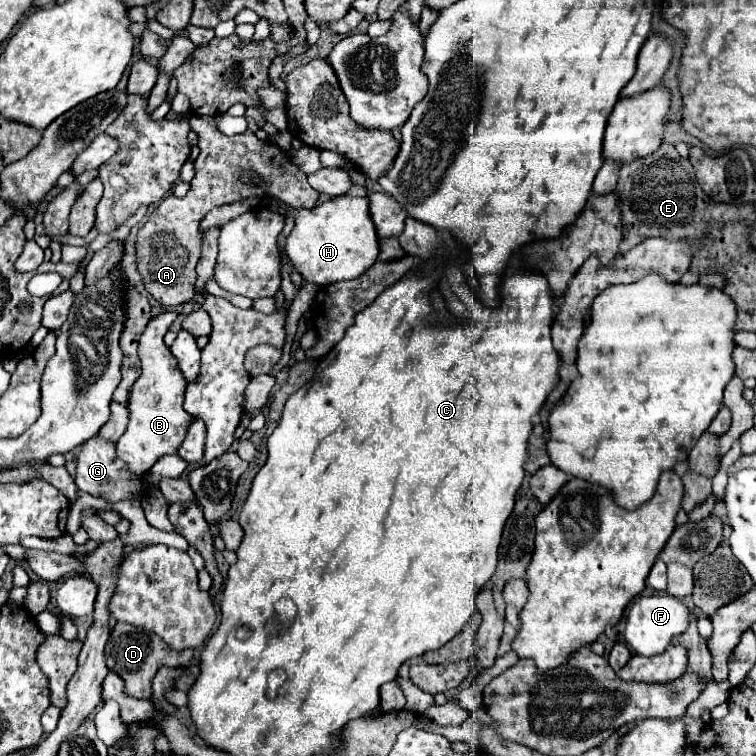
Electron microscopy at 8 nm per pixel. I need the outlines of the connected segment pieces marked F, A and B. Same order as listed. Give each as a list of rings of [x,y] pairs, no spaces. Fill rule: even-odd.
[[[655,594],[655,596],[639,598],[629,608],[625,640],[641,656],[661,654],[665,652],[665,648],[671,644],[675,636],[681,636],[689,628],[689,616],[691,616],[691,610],[679,598],[673,598],[669,594]]]
[[[191,116],[191,128],[199,134],[201,154],[195,160],[195,178],[187,196],[175,198],[167,196],[153,210],[149,220],[139,228],[135,250],[137,250],[137,270],[141,272],[145,290],[161,306],[181,306],[195,296],[195,264],[201,254],[203,236],[199,234],[201,218],[215,206],[223,206],[235,200],[243,200],[261,194],[271,186],[269,182],[285,182],[285,204],[291,208],[313,208],[319,192],[315,192],[307,176],[291,164],[289,156],[273,142],[259,140],[253,132],[225,136],[215,128],[211,116]],[[241,170],[255,170],[263,176],[263,186],[255,188],[239,180]]]
[[[163,312],[153,318],[141,340],[139,340],[139,360],[141,360],[141,376],[135,380],[129,392],[129,426],[125,434],[117,440],[117,458],[123,460],[133,476],[143,476],[161,456],[177,454],[183,438],[187,436],[187,428],[191,424],[191,416],[183,410],[185,396],[185,378],[181,376],[173,354],[163,342],[163,336],[171,322],[175,320],[175,312]]]

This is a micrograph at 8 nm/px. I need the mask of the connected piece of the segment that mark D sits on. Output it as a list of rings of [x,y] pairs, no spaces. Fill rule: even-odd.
[[[117,622],[113,626],[107,648],[105,648],[107,668],[111,672],[117,672],[125,680],[127,696],[133,696],[133,698],[139,698],[139,700],[149,700],[151,698],[151,680],[155,678],[155,674],[161,666],[175,666],[175,668],[187,666],[191,658],[193,658],[193,650],[175,652],[159,636],[155,636],[155,634],[143,630],[143,628],[123,624],[123,622]]]

